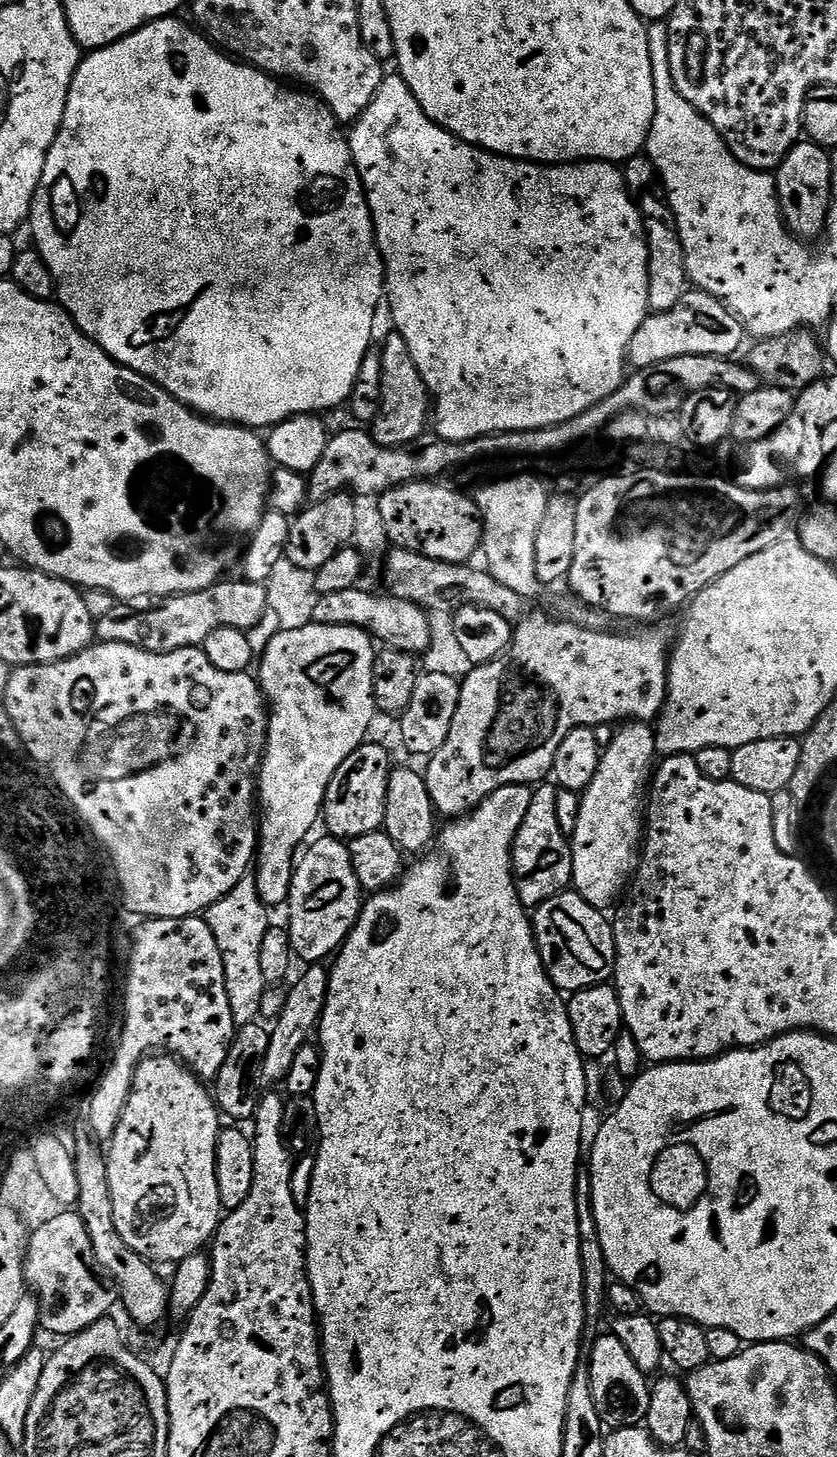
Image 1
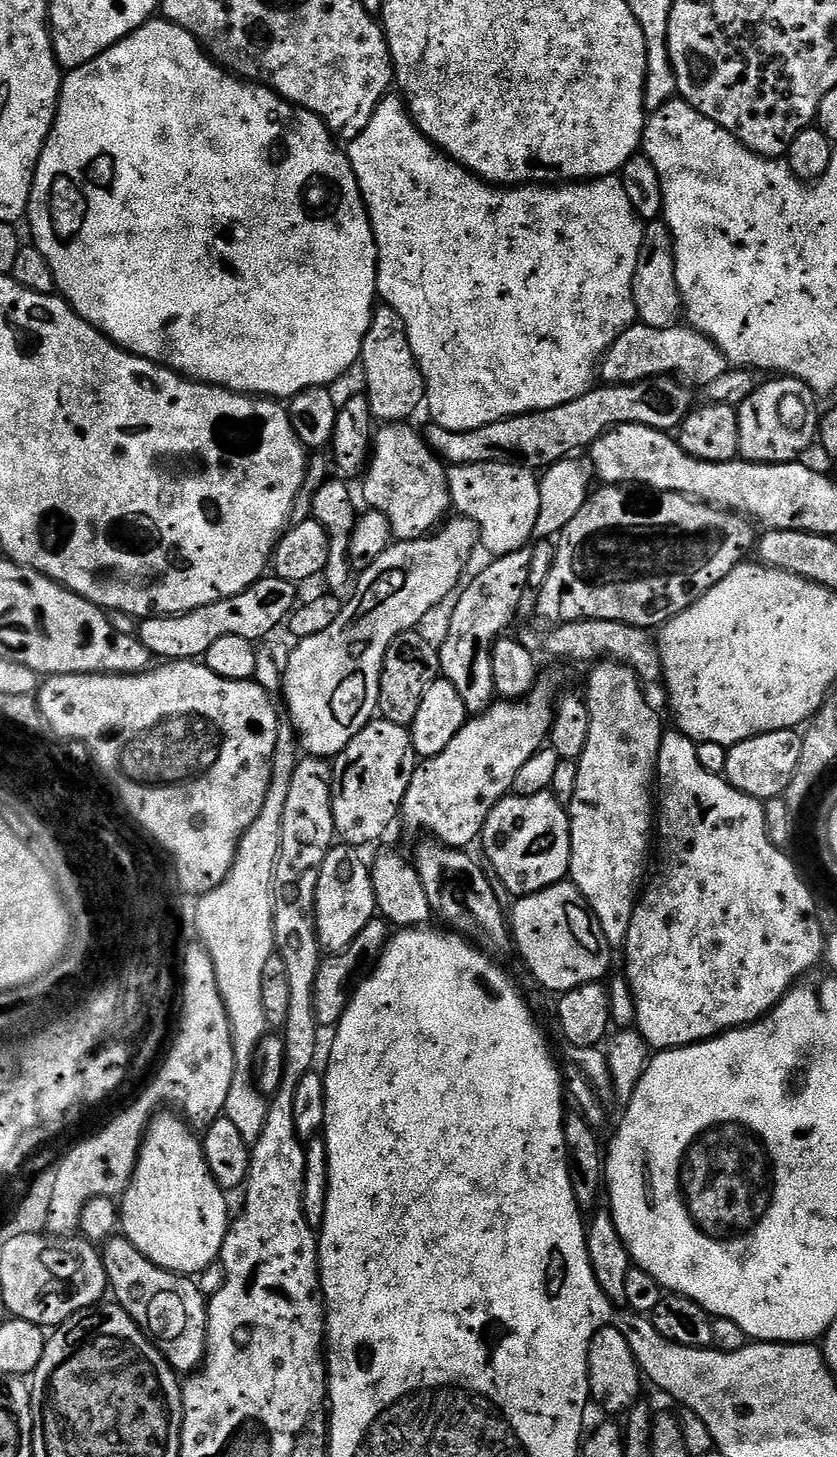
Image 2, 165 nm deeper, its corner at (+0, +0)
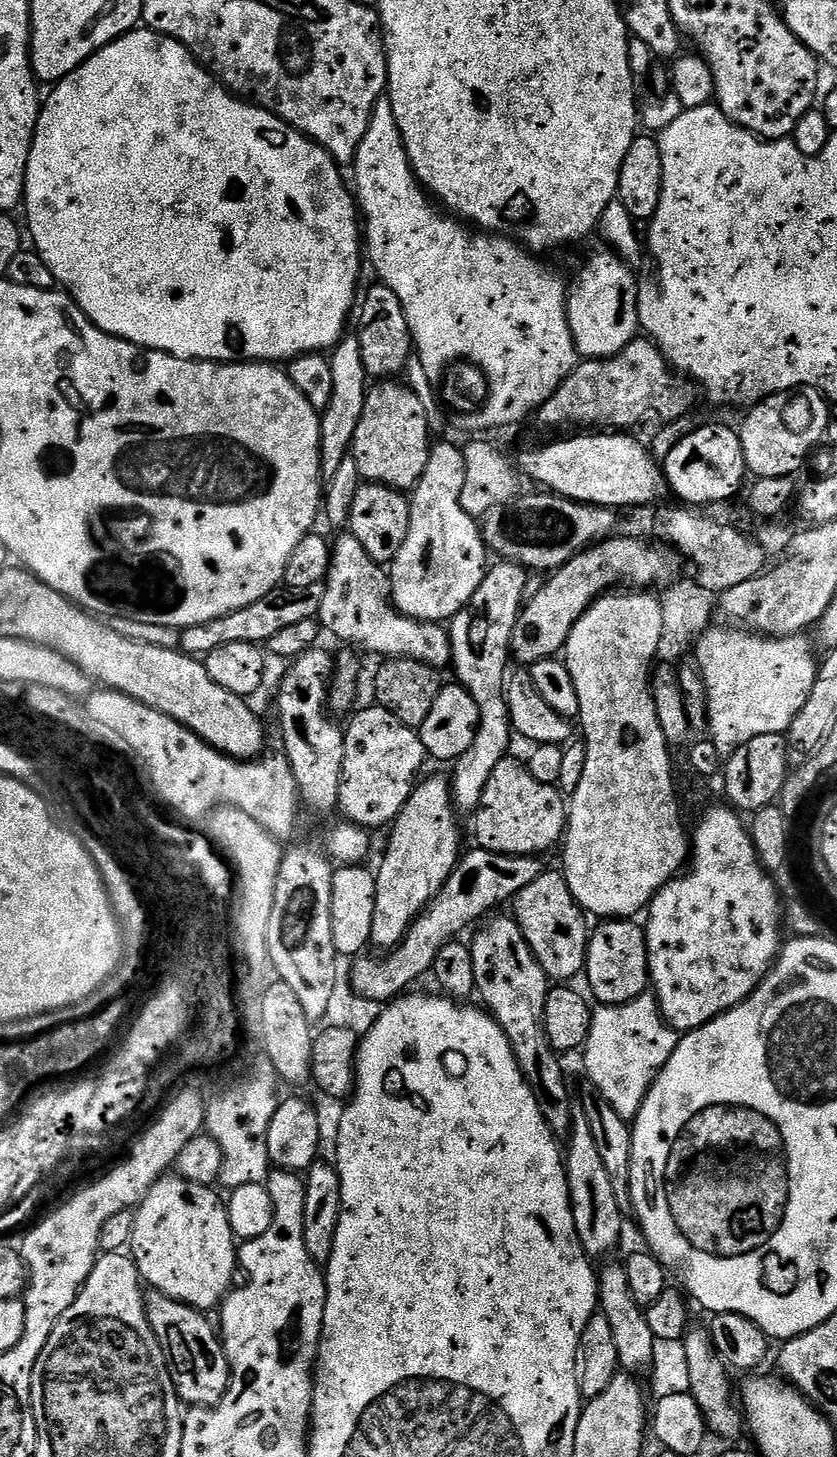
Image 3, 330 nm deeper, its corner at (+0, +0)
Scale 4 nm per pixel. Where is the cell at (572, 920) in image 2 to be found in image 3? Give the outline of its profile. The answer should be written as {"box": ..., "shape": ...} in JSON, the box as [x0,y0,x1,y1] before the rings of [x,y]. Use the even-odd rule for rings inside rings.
{"box":[514,870,589,982],"shape":[[[545,870],[514,901],[514,919],[522,930],[530,950],[552,982],[572,982],[585,971],[588,962],[589,917],[574,898],[563,871]]]}

